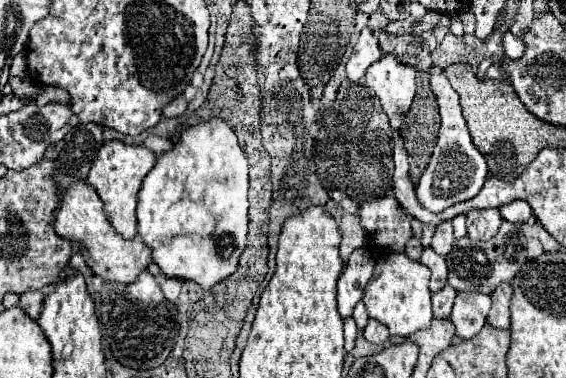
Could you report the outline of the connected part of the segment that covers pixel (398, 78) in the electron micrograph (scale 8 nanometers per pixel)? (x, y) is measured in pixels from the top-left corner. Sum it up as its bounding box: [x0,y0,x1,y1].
[366,53,416,129]

